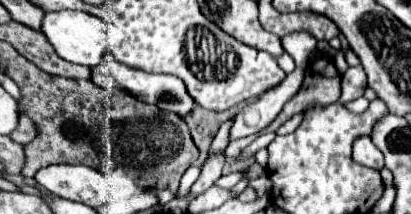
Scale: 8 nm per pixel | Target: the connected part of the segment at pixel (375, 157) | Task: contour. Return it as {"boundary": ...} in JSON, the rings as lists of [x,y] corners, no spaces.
{"boundary":[[[368,135],[358,137],[354,141],[354,161],[360,163],[360,165],[366,165],[366,167],[372,167],[372,169],[382,169],[384,167],[384,157]]]}

